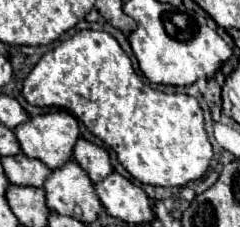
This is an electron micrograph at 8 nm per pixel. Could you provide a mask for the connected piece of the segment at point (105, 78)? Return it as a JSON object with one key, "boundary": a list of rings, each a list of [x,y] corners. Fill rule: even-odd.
{"boundary":[[[81,30],[73,38],[43,54],[25,78],[23,98],[33,106],[57,106],[69,110],[97,138],[101,138],[111,150],[117,152],[119,162],[141,184],[185,186],[187,182],[199,180],[207,172],[213,158],[213,148],[205,132],[203,110],[199,102],[187,94],[165,94],[143,84],[143,80],[135,74],[129,56],[105,30]]]}

